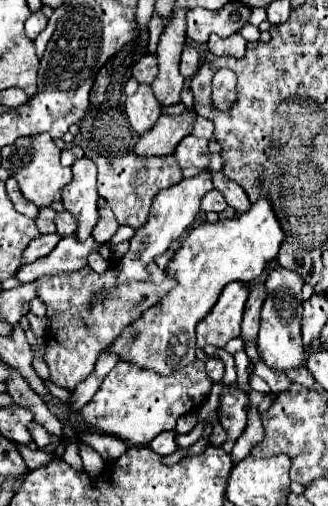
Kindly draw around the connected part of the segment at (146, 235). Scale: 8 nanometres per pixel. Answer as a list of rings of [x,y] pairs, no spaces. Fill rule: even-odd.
[[[208,170],[192,176],[192,178],[184,178],[178,184],[160,190],[156,194],[156,198],[152,200],[152,208],[150,208],[150,216],[146,220],[144,226],[140,226],[134,234],[134,238],[130,240],[130,250],[124,254],[122,264],[120,264],[120,276],[118,282],[126,282],[126,280],[148,280],[148,272],[146,266],[148,262],[154,260],[154,256],[160,256],[168,250],[170,242],[178,240],[184,230],[194,222],[198,210],[200,210],[200,200],[204,198],[206,192],[210,192],[212,186],[212,174]]]

